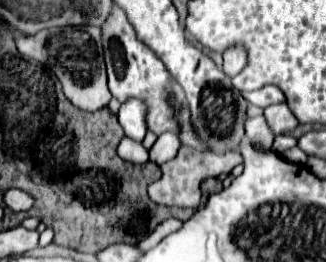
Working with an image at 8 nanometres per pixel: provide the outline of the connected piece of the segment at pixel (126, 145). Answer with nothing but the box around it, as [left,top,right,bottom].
[118,138,148,162]

